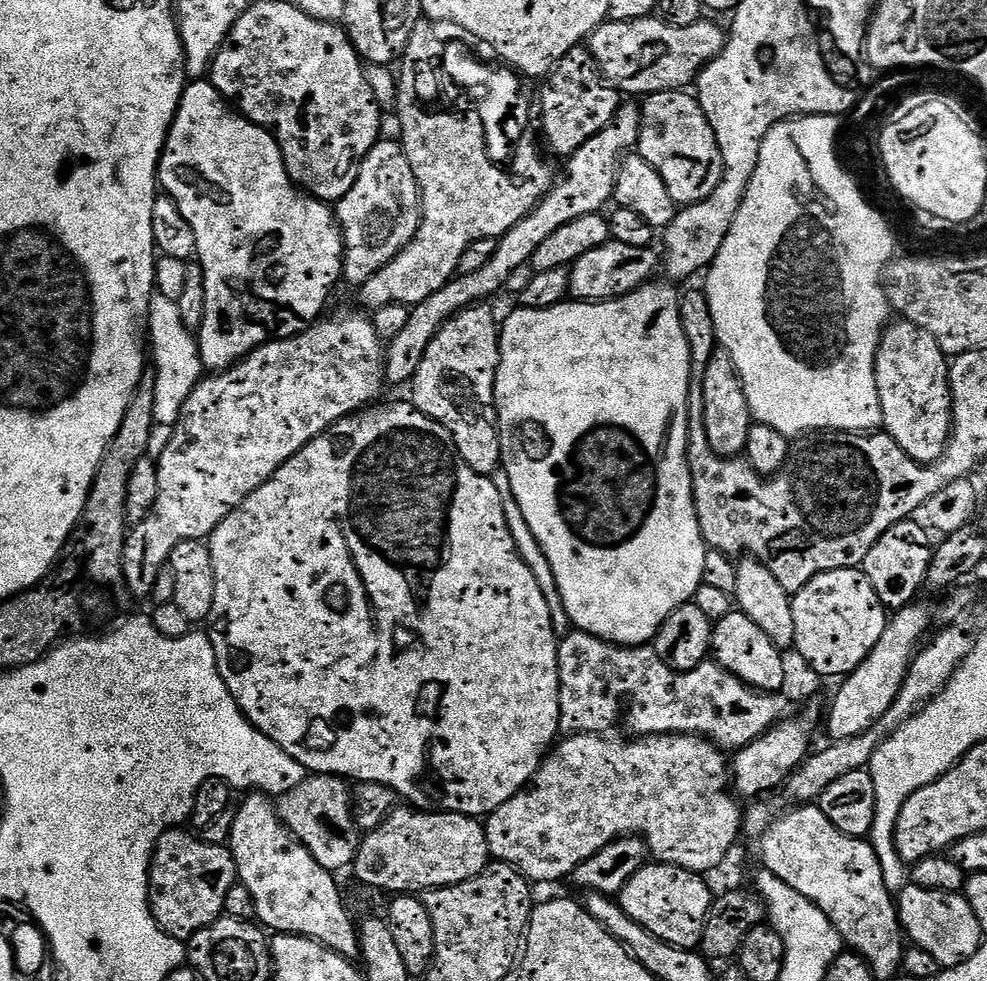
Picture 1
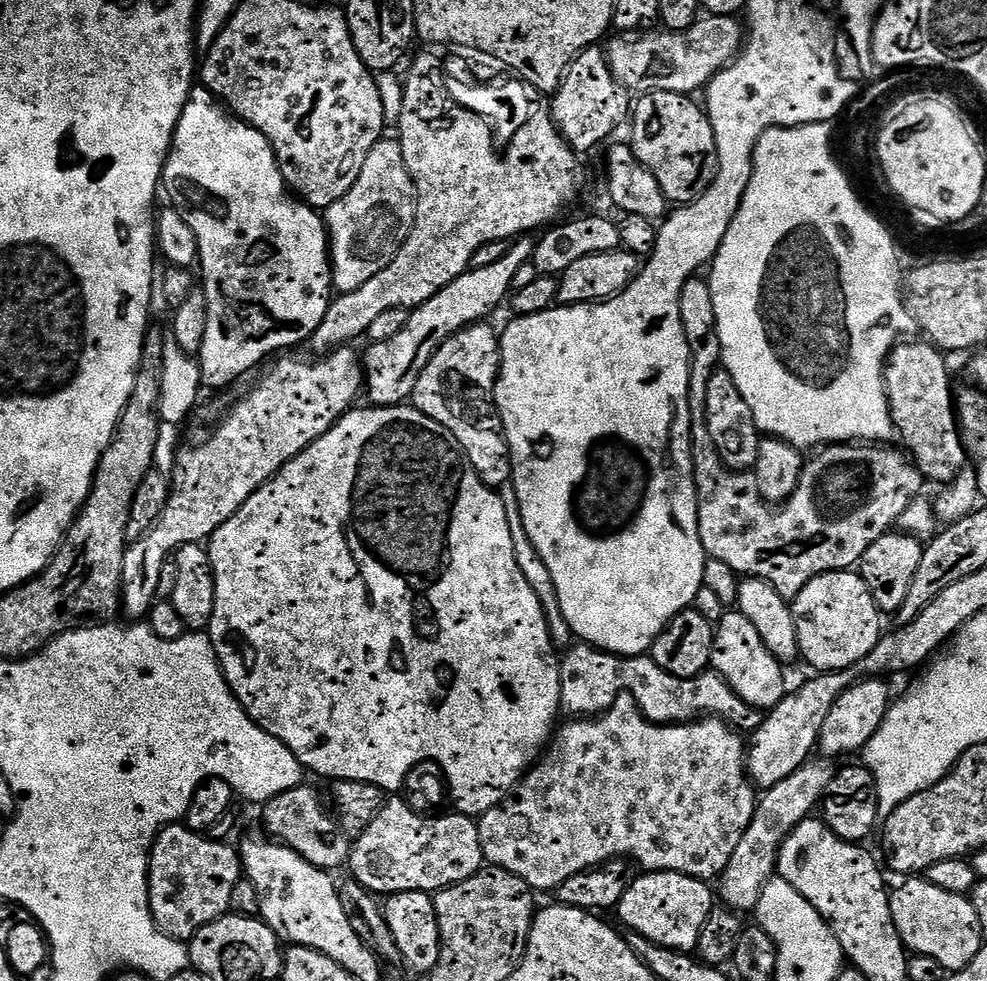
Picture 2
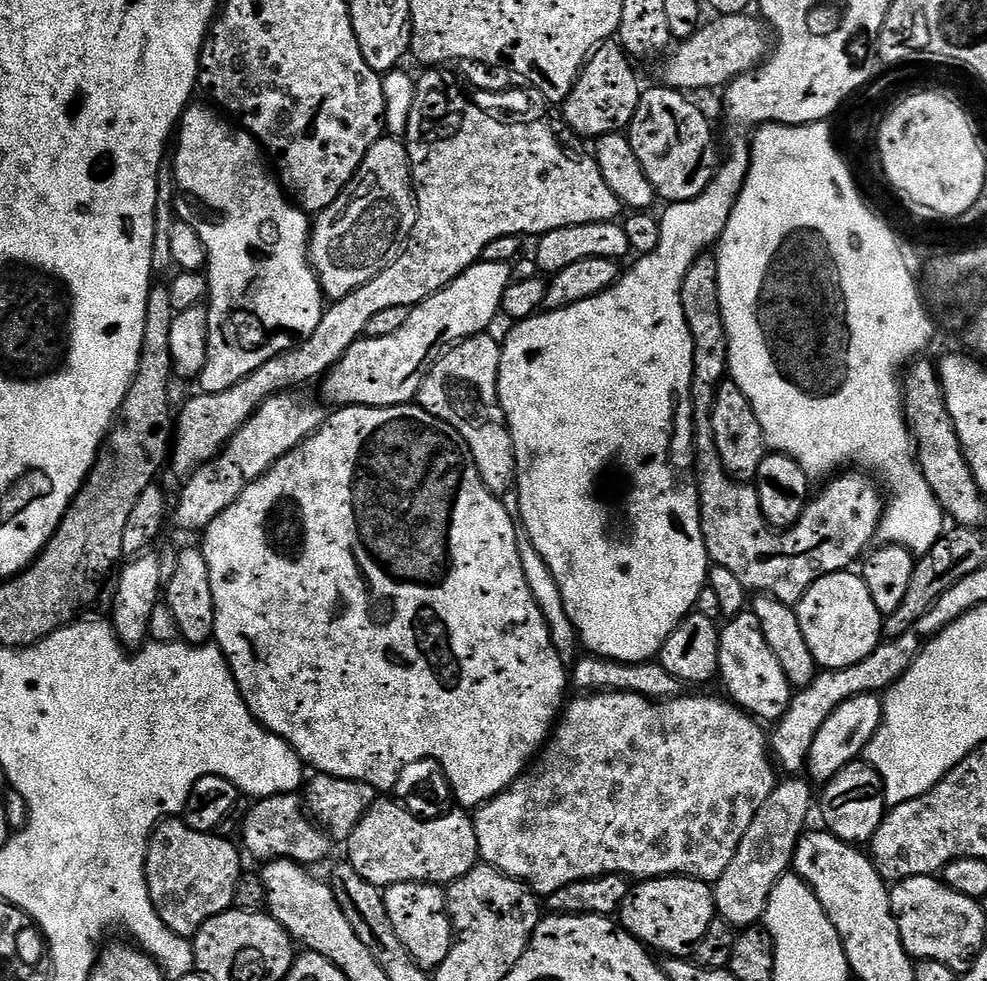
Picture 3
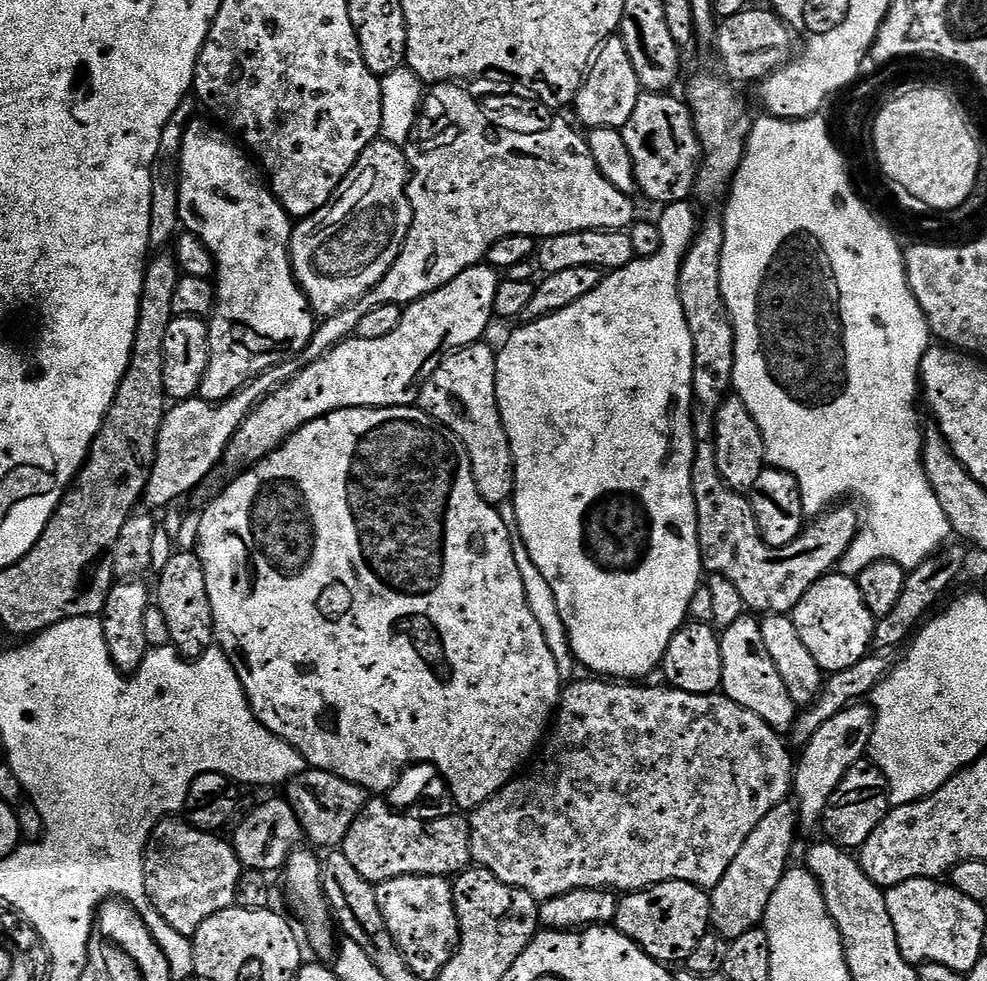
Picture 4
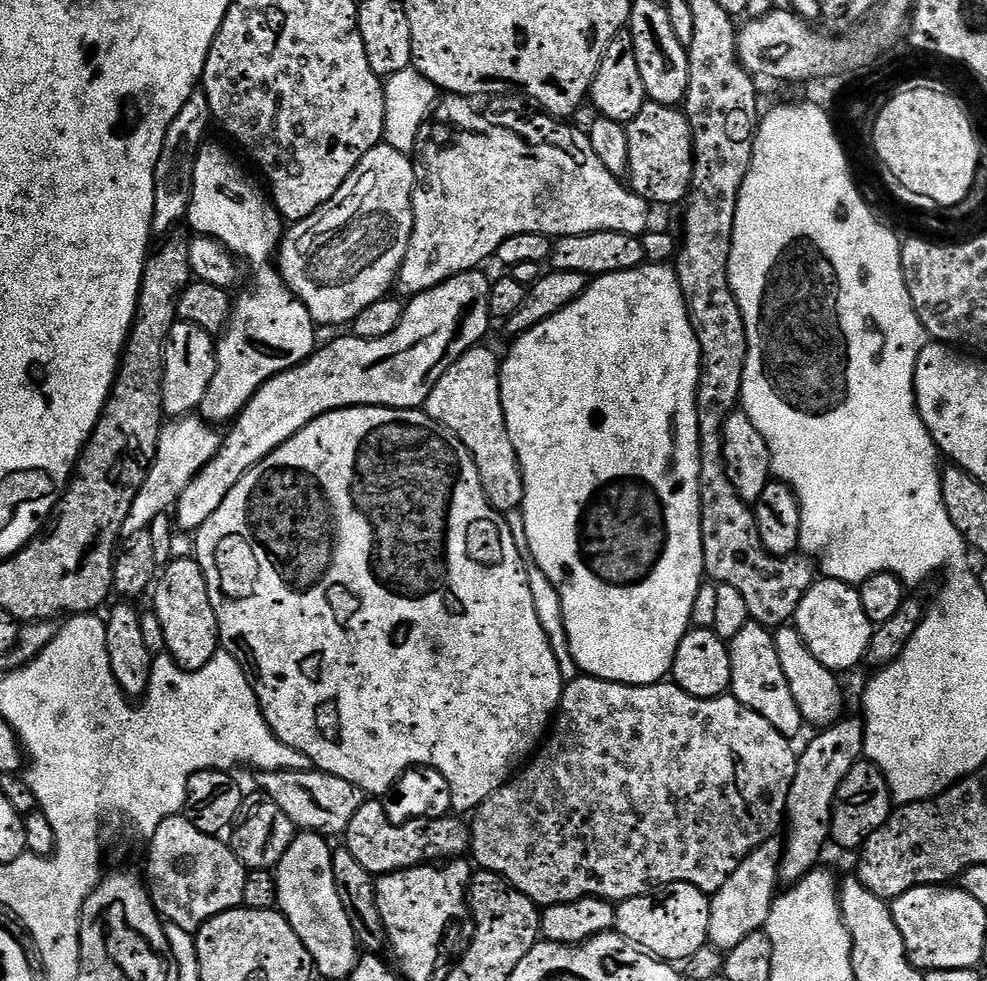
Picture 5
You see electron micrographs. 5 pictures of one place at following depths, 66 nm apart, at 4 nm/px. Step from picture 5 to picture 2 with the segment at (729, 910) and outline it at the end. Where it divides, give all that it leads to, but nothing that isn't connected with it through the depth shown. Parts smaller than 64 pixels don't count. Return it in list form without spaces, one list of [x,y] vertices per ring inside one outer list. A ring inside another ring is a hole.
[[[828,758],[809,759],[807,764],[802,765],[798,770],[794,770],[794,774],[790,774],[790,778],[786,778],[783,782],[778,782],[778,786],[767,789],[756,801],[756,813],[750,822],[750,826],[746,830],[746,834],[742,834],[742,842],[738,842],[738,850],[734,850],[734,858],[730,858],[730,862],[726,866],[724,875],[719,877],[720,892],[718,888],[718,896],[720,896],[725,905],[732,911],[741,914],[751,913],[758,906],[758,898],[762,898],[762,890],[766,886],[766,882],[773,879],[777,875],[778,865],[780,862],[780,848],[786,842],[788,835],[797,828],[800,823],[809,819],[813,815],[812,812],[821,807],[826,790],[830,786],[830,782],[836,776],[838,771],[837,765]]]

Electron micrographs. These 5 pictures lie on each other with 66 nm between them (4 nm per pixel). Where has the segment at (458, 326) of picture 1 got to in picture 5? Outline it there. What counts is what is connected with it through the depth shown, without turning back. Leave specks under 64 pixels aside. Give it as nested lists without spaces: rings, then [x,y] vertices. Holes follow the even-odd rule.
[[[485,346],[471,348],[444,369],[442,378],[430,390],[422,410],[434,422],[450,430],[470,450],[476,463],[482,490],[492,509],[501,514],[517,511],[524,502],[524,475],[506,430],[500,393],[501,357]]]

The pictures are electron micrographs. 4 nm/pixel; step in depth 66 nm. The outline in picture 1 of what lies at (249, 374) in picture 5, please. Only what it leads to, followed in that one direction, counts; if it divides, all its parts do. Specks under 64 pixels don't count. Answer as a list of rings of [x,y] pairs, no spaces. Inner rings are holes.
[[[193,79],[184,89],[172,129],[168,132],[168,141],[164,143],[164,153],[160,156],[158,184],[175,202],[178,210],[182,210],[182,218],[186,218],[186,222],[190,222],[194,229],[196,256],[204,271],[206,286],[206,314],[202,326],[198,329],[198,343],[200,357],[209,373],[222,372],[234,364],[239,364],[254,349],[259,348],[261,344],[267,344],[270,340],[289,340],[291,336],[300,336],[325,315],[324,307],[328,304],[328,295],[336,283],[341,283],[344,271],[344,235],[340,232],[340,225],[336,222],[333,209],[325,201],[305,194],[292,183],[275,138],[264,128],[251,124],[245,116],[235,111],[225,100],[224,95],[207,79]]]

